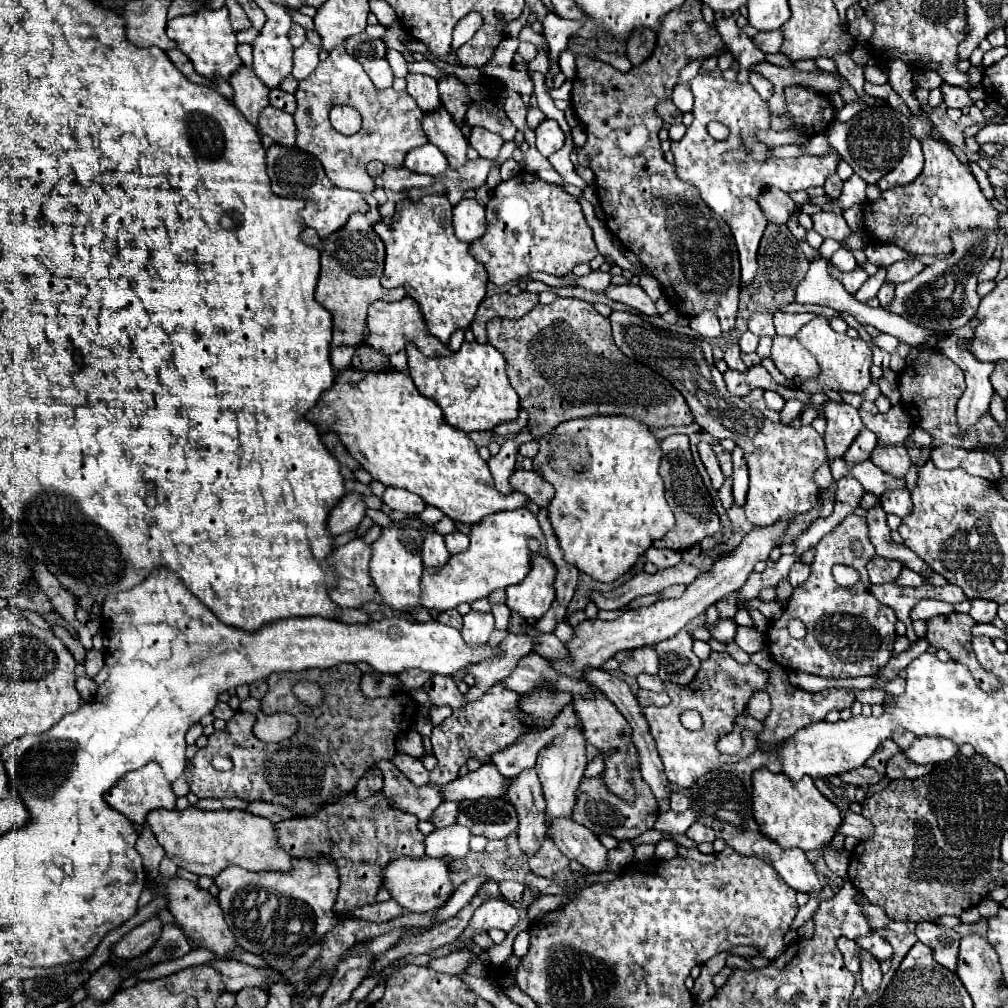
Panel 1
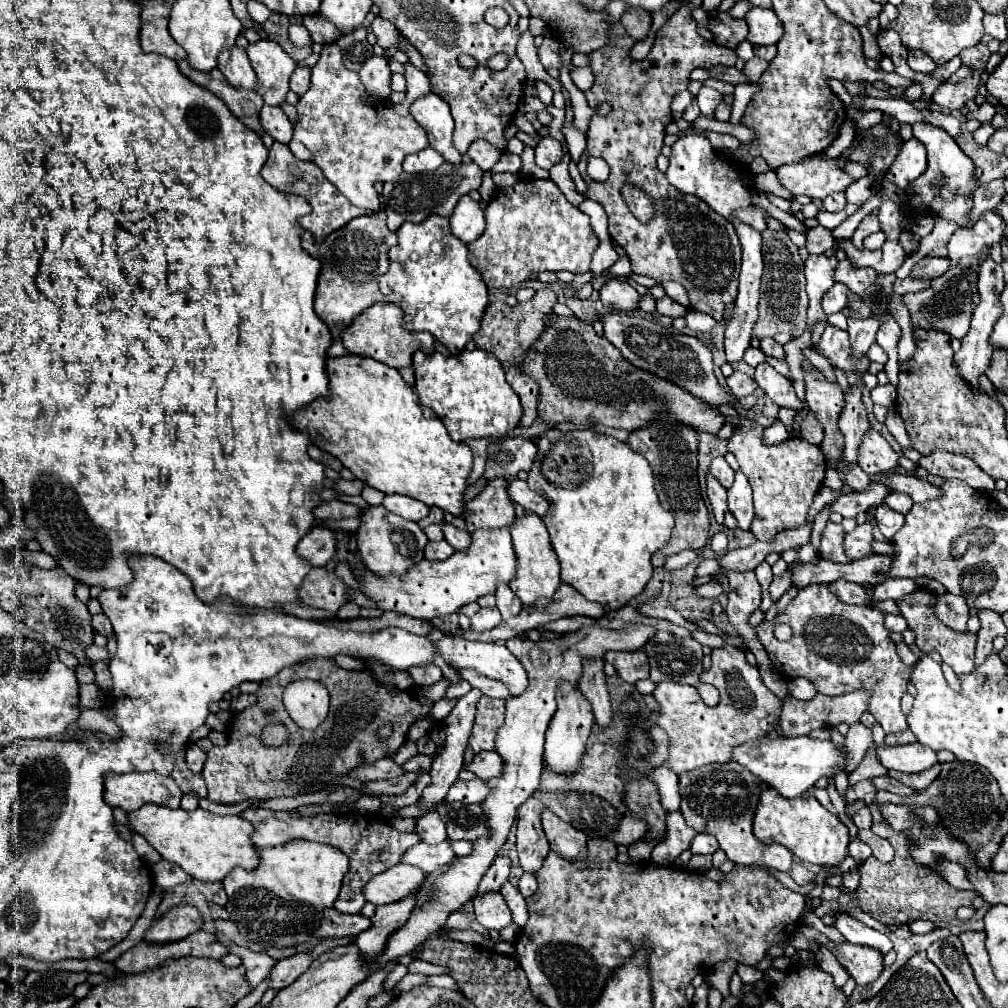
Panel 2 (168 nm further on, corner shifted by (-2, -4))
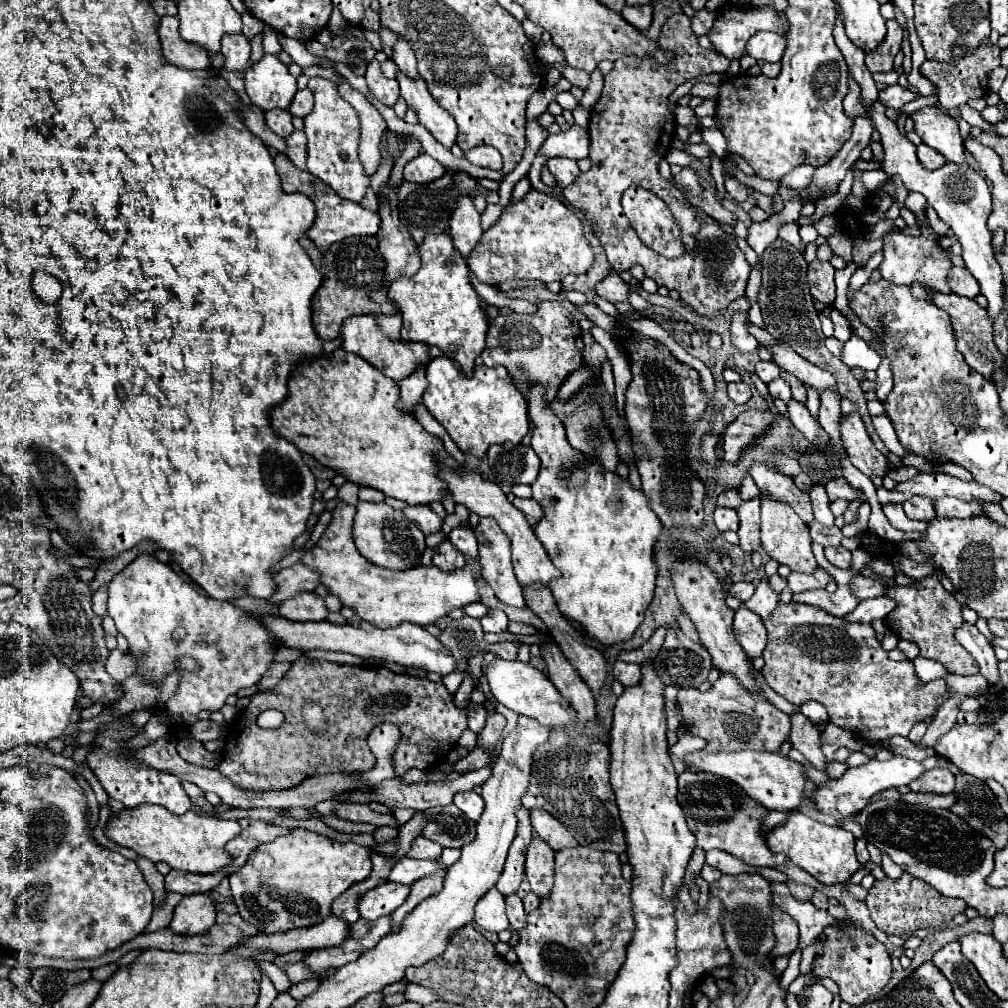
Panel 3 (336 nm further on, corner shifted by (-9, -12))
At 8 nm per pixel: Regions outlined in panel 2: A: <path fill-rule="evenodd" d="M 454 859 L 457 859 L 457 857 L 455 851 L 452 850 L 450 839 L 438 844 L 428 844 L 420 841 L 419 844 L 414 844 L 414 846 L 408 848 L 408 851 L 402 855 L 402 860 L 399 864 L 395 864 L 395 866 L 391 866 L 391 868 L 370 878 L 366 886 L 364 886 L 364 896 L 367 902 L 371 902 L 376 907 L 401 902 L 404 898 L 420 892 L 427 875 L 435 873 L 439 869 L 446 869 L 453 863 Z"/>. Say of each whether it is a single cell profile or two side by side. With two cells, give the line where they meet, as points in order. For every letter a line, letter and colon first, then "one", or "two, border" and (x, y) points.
A: two, border (401, 862), (415, 865), (427, 874)

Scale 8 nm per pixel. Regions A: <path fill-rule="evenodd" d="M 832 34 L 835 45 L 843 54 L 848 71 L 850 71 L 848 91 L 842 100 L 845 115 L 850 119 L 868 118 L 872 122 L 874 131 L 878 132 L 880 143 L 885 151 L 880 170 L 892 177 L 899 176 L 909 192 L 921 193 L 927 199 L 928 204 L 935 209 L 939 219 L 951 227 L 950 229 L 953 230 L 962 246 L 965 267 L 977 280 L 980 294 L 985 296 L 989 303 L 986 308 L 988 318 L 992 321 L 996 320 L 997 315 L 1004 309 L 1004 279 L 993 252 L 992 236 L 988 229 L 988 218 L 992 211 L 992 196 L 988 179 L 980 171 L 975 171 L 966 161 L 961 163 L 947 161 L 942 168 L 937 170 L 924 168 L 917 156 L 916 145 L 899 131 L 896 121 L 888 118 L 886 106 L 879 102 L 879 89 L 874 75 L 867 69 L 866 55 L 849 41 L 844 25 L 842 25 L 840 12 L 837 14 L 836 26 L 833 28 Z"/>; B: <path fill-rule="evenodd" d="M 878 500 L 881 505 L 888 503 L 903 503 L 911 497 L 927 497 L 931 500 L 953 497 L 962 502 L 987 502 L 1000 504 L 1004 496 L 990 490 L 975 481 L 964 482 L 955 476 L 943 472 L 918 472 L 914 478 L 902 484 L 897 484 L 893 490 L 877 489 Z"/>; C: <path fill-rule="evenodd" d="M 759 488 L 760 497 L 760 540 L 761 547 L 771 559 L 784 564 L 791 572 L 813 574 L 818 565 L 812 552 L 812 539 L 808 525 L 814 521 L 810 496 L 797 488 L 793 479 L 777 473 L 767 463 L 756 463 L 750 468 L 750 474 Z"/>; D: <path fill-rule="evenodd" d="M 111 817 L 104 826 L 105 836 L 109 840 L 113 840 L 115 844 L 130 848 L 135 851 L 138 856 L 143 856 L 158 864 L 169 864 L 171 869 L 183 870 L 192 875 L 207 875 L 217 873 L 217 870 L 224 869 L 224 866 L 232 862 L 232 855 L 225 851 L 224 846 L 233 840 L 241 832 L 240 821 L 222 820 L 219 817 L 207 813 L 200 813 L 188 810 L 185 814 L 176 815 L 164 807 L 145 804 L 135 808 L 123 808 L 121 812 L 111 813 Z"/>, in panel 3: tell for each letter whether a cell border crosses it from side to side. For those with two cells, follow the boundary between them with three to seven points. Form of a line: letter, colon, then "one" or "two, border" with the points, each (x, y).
A: two, border (850, 75), (860, 88), (861, 98), (866, 103), (877, 99)
B: one
C: two, border (761, 497), (765, 496), (784, 501), (808, 524)
D: one

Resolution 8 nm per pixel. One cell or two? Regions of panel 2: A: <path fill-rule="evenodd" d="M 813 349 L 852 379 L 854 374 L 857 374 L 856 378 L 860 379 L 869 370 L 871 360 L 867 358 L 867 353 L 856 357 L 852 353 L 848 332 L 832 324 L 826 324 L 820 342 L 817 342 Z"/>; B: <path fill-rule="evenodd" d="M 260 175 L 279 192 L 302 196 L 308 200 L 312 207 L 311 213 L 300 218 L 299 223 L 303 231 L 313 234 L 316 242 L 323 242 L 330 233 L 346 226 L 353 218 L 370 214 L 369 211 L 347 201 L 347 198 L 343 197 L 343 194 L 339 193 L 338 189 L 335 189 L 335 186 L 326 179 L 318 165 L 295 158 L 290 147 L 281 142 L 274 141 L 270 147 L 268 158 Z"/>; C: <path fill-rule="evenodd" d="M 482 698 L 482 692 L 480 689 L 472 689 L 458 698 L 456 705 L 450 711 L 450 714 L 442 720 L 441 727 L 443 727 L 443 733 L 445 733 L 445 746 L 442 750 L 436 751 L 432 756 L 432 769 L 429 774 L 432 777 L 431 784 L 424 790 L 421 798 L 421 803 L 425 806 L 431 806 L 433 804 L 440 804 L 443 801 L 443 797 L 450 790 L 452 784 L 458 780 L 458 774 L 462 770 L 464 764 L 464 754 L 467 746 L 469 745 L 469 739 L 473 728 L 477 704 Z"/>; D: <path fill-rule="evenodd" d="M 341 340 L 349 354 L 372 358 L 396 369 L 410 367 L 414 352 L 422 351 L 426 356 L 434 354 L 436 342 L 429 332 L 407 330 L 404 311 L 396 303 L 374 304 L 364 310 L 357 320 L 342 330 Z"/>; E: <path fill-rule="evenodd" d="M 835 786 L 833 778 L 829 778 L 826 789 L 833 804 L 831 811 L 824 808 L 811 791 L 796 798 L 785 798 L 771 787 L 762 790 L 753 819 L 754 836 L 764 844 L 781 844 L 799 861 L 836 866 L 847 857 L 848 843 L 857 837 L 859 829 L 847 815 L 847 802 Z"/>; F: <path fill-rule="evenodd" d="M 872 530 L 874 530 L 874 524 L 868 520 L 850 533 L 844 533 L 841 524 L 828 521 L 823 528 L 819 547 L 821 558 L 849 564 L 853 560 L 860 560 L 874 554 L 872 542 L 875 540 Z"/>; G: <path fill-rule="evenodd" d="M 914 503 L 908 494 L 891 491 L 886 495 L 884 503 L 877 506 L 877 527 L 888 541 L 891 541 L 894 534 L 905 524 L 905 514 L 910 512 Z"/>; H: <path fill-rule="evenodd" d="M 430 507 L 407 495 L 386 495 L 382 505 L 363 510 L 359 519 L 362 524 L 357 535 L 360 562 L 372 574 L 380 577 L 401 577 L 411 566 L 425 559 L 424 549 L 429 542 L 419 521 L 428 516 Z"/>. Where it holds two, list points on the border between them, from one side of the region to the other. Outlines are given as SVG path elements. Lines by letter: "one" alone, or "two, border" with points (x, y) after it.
A: one
B: one
C: one
D: one
E: two, border (833, 809), (837, 817), (847, 828), (850, 841)
F: two, border (846, 533), (842, 538), (842, 546), (845, 549), (845, 553), (853, 559)
G: two, border (882, 503), (893, 509), (904, 515)
H: two, border (382, 505), (403, 518), (418, 523)

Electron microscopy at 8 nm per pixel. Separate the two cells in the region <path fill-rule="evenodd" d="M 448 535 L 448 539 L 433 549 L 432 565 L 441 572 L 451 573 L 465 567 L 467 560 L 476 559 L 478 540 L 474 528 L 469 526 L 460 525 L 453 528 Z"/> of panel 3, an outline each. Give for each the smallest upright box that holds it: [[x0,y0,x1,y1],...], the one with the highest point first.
[[448,526,478,560],[433,539,466,573]]

